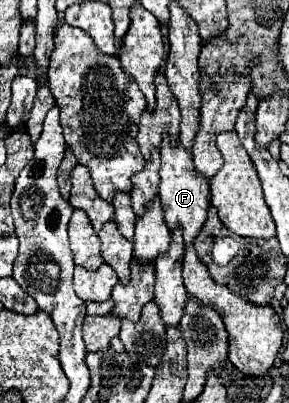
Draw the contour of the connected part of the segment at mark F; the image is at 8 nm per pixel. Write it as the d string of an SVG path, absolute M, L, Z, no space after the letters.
M164 137L164 143L160 147L162 167L160 167L160 203L164 207L164 221L170 231L180 229L184 237L184 245L192 245L196 235L200 233L206 213L210 207L210 185L204 181L202 175L194 173L192 157L182 145L170 145L168 137Z

